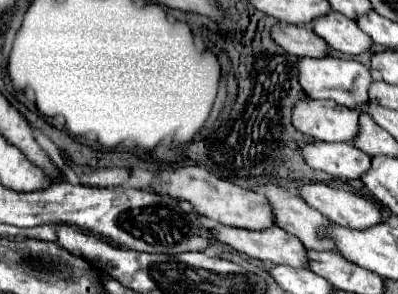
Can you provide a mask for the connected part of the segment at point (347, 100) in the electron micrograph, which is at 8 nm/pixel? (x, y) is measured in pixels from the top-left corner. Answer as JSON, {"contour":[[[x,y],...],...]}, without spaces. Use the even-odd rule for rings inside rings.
{"contour":[[[302,57],[298,59],[296,67],[298,67],[298,81],[304,93],[308,93],[308,97],[312,99],[332,99],[346,107],[356,107],[356,103],[368,101],[368,87],[372,83],[372,77],[368,69],[358,61],[336,59],[336,57],[320,57],[320,59]]]}

